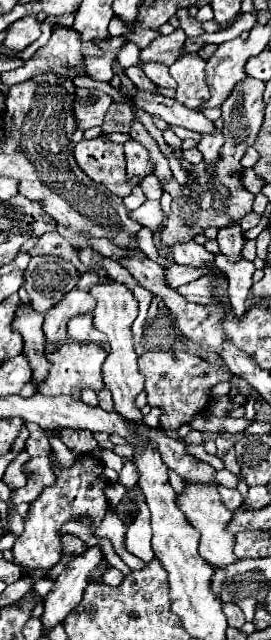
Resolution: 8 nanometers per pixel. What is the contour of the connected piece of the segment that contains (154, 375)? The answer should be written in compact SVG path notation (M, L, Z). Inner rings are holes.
M147 351L139 357L139 371L143 373L144 391L147 391L147 401L151 407L161 409L160 428L179 429L185 423L191 423L195 415L203 413L211 403L211 389L221 383L229 381L231 373L217 369L203 361L199 355L191 353L157 353Z

